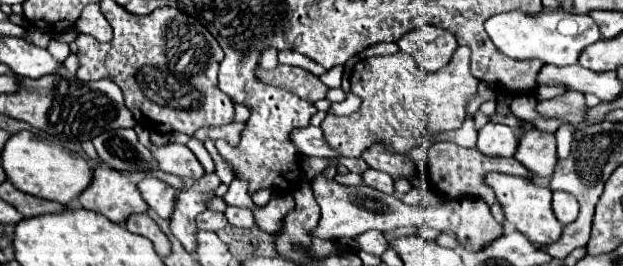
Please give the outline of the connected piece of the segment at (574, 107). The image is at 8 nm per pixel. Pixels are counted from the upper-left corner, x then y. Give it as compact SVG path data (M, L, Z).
M565 91L559 97L553 97L549 101L539 101L537 111L543 117L557 117L567 123L583 123L581 111L585 109L585 99L577 91Z

